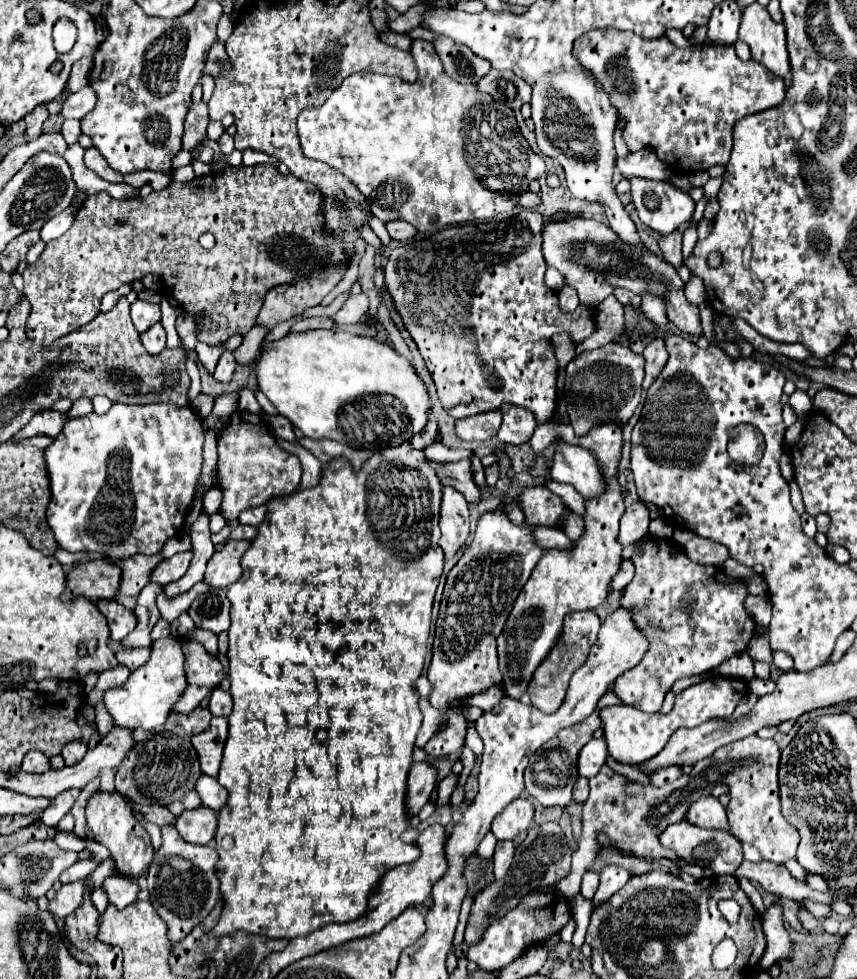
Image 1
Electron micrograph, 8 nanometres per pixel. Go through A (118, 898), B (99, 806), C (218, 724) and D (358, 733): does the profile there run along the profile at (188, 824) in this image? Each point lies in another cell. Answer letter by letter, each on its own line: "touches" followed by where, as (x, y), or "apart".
A: apart
B: apart
C: apart
D: touches (216, 826)

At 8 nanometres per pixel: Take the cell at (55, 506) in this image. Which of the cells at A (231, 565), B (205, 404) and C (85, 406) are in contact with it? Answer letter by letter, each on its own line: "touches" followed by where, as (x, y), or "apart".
A: apart
B: touches (195, 412)
C: touches (79, 417)

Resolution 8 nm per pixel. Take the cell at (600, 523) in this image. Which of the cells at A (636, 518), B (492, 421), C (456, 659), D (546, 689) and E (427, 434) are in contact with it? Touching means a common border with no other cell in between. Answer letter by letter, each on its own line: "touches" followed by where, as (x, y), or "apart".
A: touches (618, 528)
B: apart
C: touches (507, 618)
D: touches (555, 643)
E: apart

